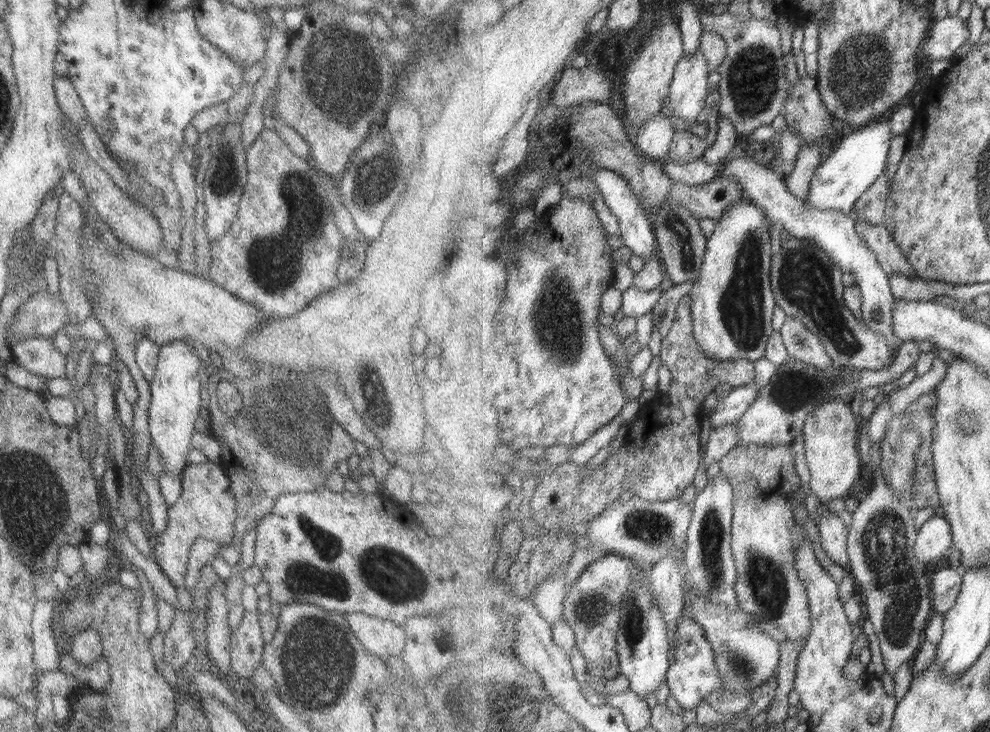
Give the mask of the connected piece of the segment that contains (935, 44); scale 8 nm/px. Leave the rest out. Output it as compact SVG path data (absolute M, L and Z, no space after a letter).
M952 14L942 20L935 20L922 44L922 58L930 62L951 59L969 40L969 36L971 30L967 21L958 15Z

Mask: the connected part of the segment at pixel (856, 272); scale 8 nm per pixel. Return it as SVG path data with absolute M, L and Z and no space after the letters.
M751 156L739 157L723 162L719 175L728 176L738 182L745 197L761 206L770 222L779 222L790 234L797 238L811 239L818 247L827 251L832 261L843 272L849 272L855 283L862 291L862 318L873 331L882 334L889 341L889 347L896 350L901 347L903 340L894 331L894 304L896 298L890 285L890 275L880 265L876 254L867 246L864 238L856 228L857 220L852 214L840 211L819 210L807 208L803 199L797 199L791 194L782 176Z

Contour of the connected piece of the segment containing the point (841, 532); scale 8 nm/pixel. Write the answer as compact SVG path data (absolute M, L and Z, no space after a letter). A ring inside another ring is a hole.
M829 501L823 503L826 505L826 510L823 511L817 525L821 547L833 562L846 569L850 564L847 547L849 530L843 524L843 520L828 509Z

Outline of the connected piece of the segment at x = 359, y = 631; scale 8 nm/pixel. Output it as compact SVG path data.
M349 613L343 615L353 636L361 642L361 646L381 658L382 661L389 659L389 656L399 656L403 650L405 642L404 630L400 626L395 626L387 620L377 620L373 616L363 616L363 614Z

